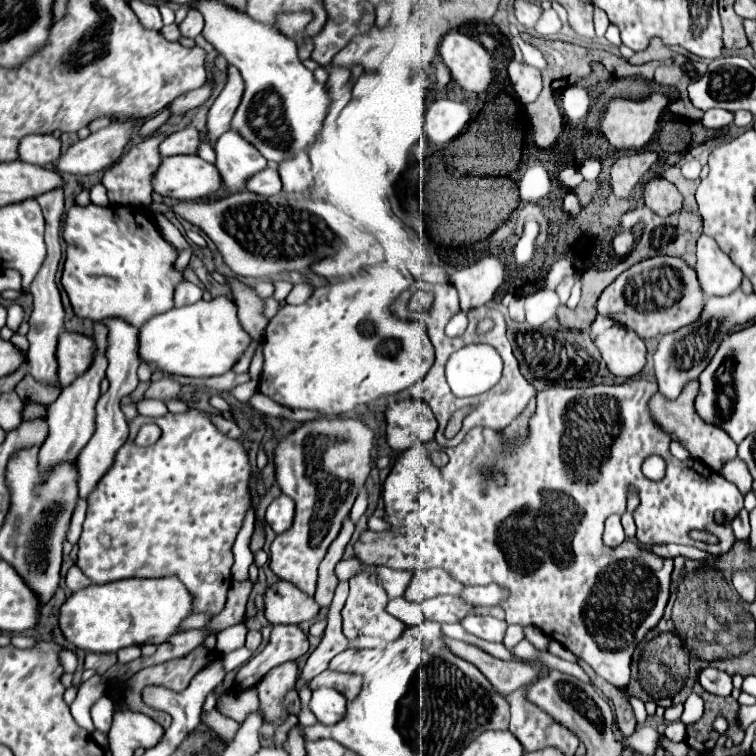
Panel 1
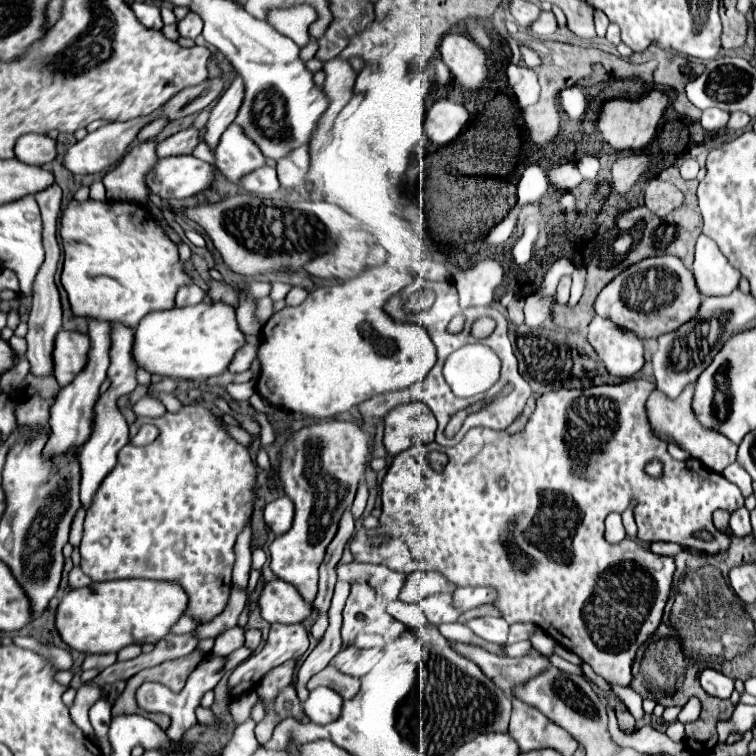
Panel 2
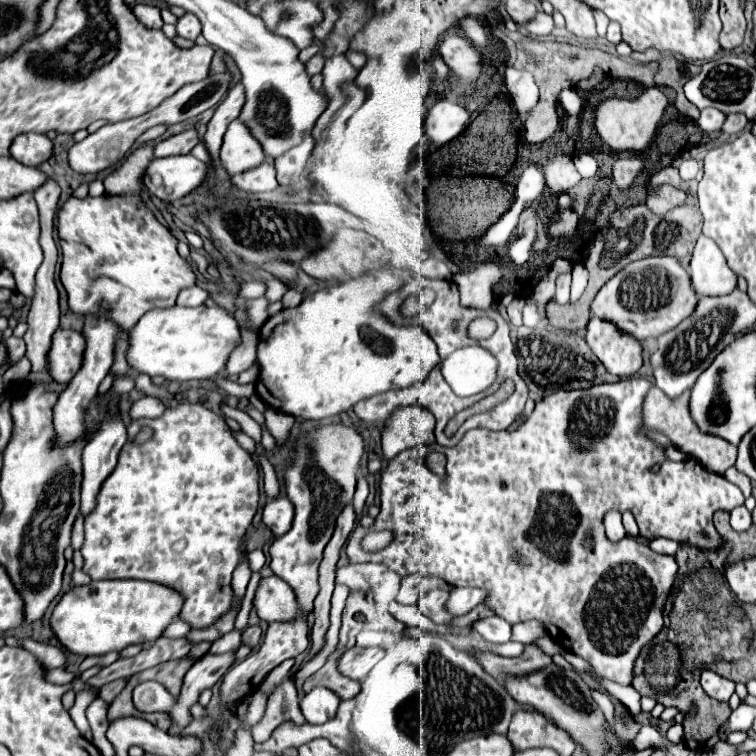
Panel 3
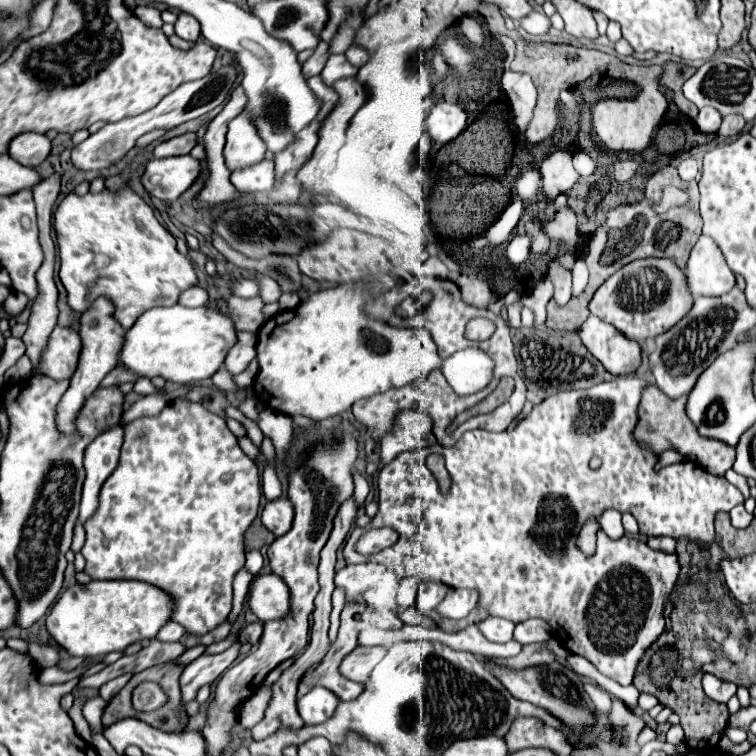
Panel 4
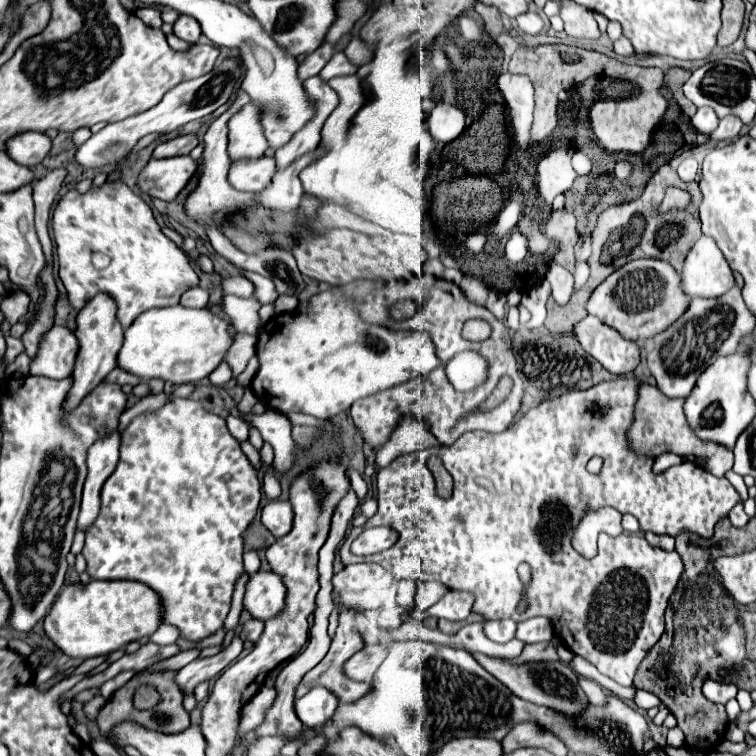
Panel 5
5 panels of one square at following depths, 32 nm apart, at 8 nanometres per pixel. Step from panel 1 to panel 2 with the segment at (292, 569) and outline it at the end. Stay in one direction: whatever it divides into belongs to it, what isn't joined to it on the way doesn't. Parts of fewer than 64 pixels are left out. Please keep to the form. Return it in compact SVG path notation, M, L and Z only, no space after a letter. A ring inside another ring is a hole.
M330 420L302 428L282 452L280 482L294 502L296 514L292 528L270 544L270 568L278 578L292 584L308 604L318 592L318 566L324 560L324 548L336 534L336 524L344 508L352 506L356 488L364 478L368 440L368 434L358 424Z

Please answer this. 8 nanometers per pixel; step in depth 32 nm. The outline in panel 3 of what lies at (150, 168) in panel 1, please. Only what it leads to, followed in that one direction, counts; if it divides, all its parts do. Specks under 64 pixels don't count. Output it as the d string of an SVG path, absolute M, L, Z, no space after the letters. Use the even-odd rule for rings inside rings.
M140 146L124 164L120 170L104 178L104 186L108 194L138 194L140 192L140 180L144 168L152 162L152 146Z

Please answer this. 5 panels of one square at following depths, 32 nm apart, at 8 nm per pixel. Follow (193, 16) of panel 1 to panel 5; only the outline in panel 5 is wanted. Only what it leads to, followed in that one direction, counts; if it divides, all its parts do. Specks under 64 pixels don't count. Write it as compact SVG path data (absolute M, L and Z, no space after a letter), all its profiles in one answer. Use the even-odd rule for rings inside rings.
M180 16L174 24L174 34L190 44L196 44L200 38L202 38L202 30L200 30L200 24L192 18L192 16Z

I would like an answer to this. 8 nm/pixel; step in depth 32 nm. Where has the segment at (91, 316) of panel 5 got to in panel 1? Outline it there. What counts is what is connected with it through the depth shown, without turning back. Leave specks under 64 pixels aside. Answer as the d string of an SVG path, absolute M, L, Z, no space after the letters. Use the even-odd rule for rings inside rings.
M94 322L92 340L96 344L96 352L94 352L94 360L92 360L88 372L78 376L70 386L62 388L56 402L52 402L48 406L50 432L48 432L42 448L40 448L40 454L38 454L40 456L40 466L44 470L52 470L54 466L58 466L62 462L74 462L76 456L80 454L80 450L92 438L92 432L94 432L94 426L96 426L94 420L96 420L96 400L100 398L100 382L104 380L106 368L108 368L108 360L106 360L108 328L102 322Z

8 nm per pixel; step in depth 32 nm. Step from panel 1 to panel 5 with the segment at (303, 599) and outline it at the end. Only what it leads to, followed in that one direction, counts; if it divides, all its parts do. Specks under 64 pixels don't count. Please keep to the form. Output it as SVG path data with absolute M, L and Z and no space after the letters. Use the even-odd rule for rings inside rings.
M254 572L246 582L244 592L244 610L250 612L258 620L268 620L276 616L276 612L284 606L286 588L274 572Z

